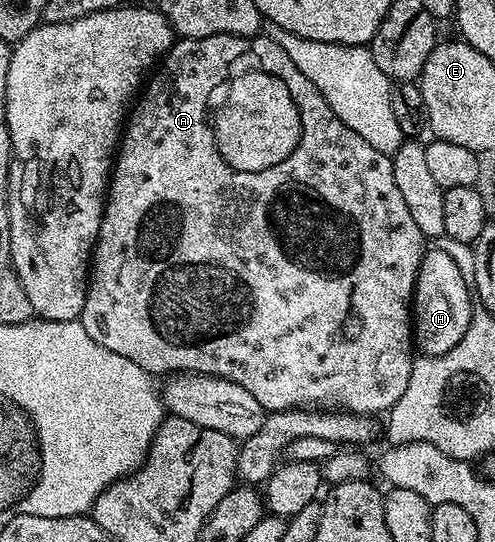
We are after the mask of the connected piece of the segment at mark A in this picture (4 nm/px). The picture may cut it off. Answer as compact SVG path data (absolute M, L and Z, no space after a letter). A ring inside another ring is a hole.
M216 34L195 40L179 39L170 45L160 67L153 75L149 77L140 99L133 105L120 137L120 147L112 169L106 206L102 210L102 225L98 231L98 242L94 246L84 310L80 315L80 323L84 326L84 330L88 330L88 335L94 341L100 342L104 350L112 350L112 354L120 354L136 362L136 366L140 366L148 373L197 374L236 382L236 386L244 386L244 390L248 390L248 394L252 394L252 398L256 398L256 402L260 402L260 406L266 409L267 413L283 412L289 408L303 406L317 406L322 410L357 412L360 416L379 414L378 412L389 413L400 398L400 394L404 394L404 390L408 387L408 374L412 374L412 366L416 359L416 345L412 339L412 301L414 283L418 277L418 267L424 251L424 237L420 226L416 226L412 214L408 214L408 206L404 206L404 198L396 186L396 177L392 175L391 157L385 156L380 150L375 150L373 146L368 146L368 142L364 142L364 138L360 138L356 130L344 126L344 122L340 122L332 106L328 106L328 102L320 94L320 90L316 90L316 86L312 86L312 82L308 82L308 78L304 78L300 70L296 70L296 62L292 62L292 58L288 58L288 54L284 54L284 50L280 50L280 46L276 46L276 42L265 34L256 36Z

